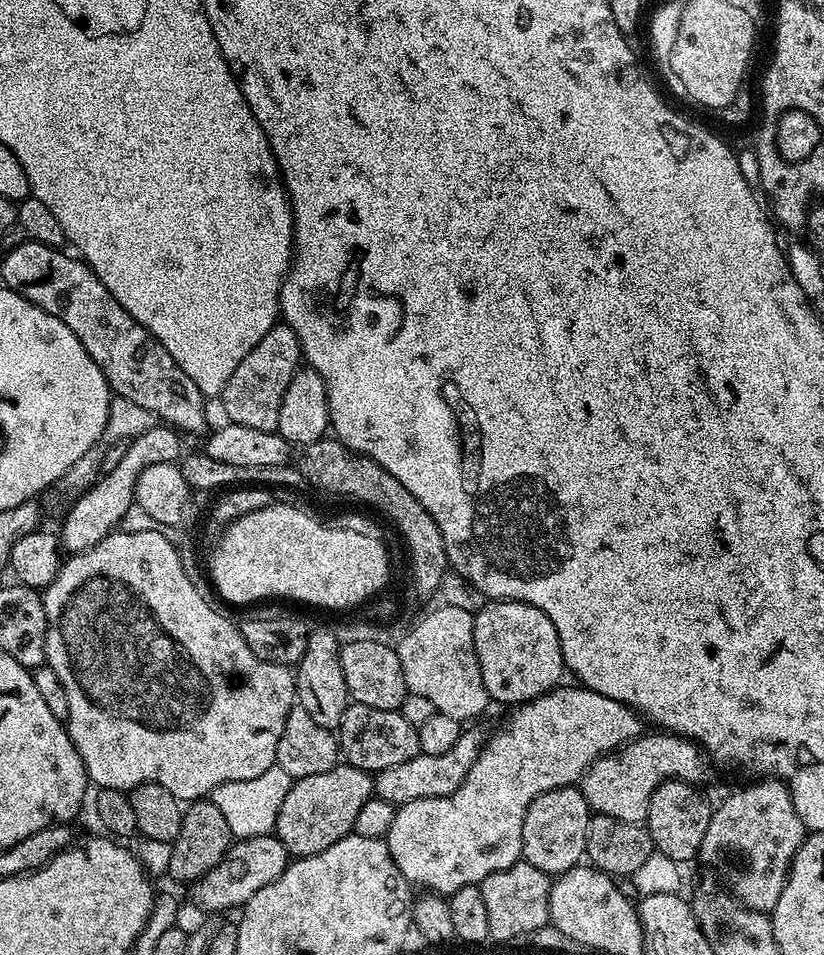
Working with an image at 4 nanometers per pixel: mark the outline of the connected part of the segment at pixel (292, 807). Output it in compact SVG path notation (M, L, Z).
M341 762L335 768L326 770L326 774L310 774L310 778L295 781L281 809L276 814L274 835L286 846L289 857L299 858L313 856L338 842L342 838L353 835L354 818L358 818L358 810L366 806L366 802L374 795L374 780L371 775L355 768L353 764Z

